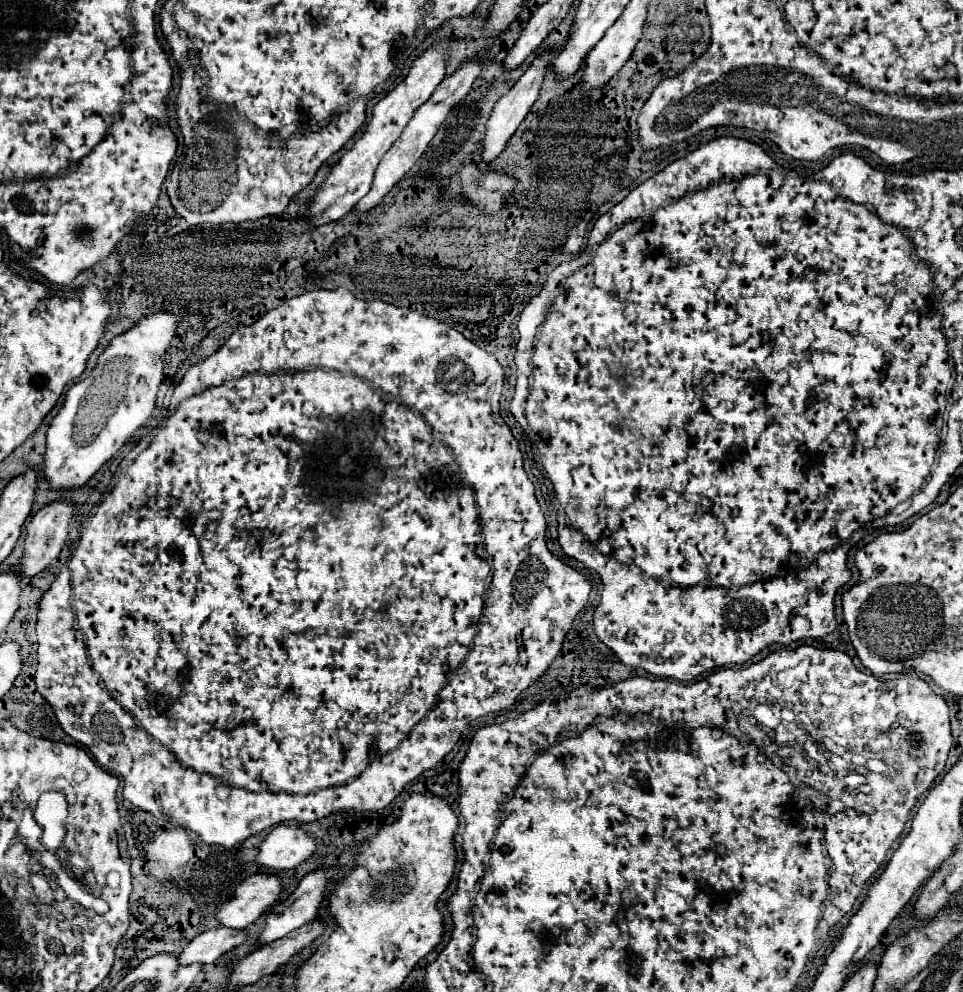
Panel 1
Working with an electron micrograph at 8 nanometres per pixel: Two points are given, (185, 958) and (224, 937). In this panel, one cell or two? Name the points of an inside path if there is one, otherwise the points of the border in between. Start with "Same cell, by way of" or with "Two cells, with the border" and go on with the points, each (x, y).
Same cell, by way of (204, 946)

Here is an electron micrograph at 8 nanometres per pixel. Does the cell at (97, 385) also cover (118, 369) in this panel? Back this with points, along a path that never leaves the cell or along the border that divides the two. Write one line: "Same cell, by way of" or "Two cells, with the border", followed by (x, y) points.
Same cell, by way of (107, 375)

